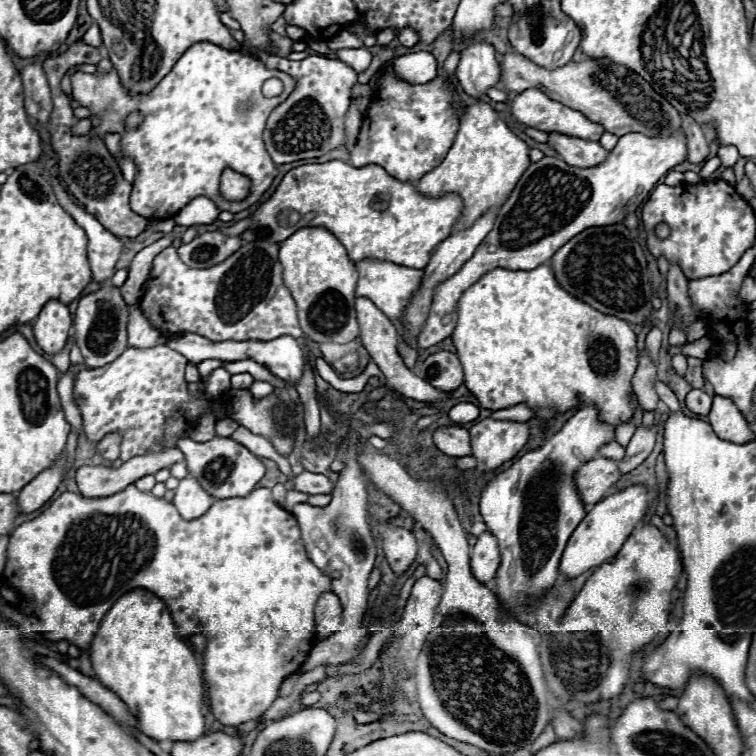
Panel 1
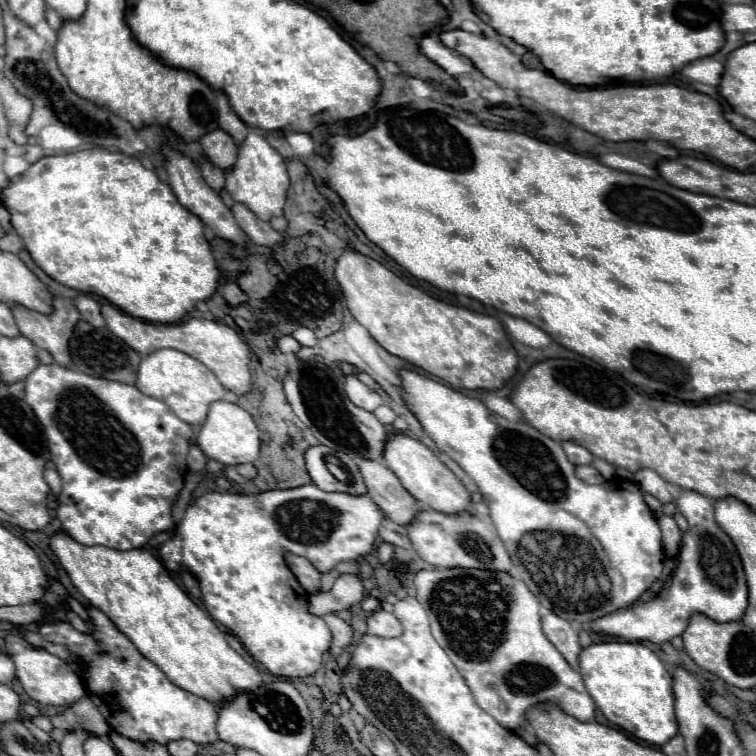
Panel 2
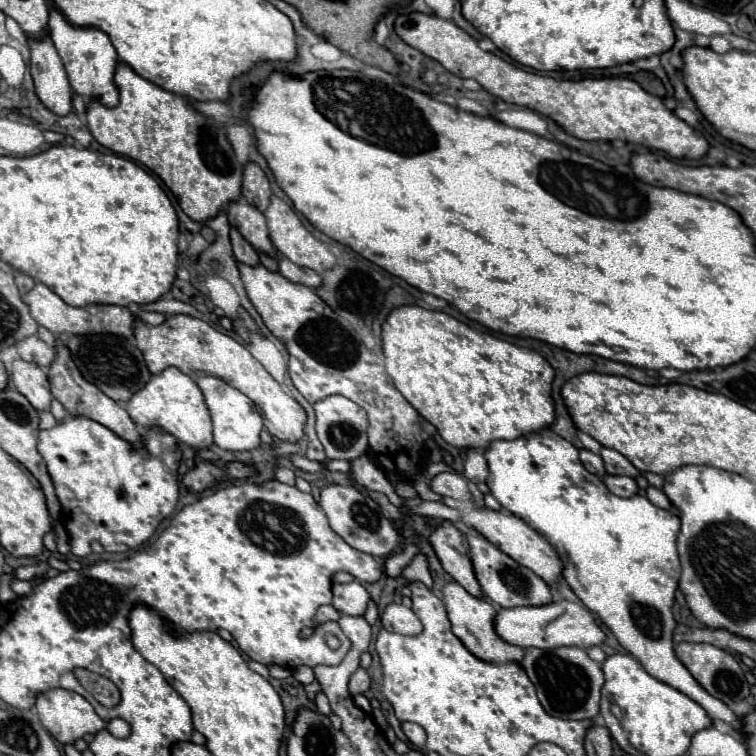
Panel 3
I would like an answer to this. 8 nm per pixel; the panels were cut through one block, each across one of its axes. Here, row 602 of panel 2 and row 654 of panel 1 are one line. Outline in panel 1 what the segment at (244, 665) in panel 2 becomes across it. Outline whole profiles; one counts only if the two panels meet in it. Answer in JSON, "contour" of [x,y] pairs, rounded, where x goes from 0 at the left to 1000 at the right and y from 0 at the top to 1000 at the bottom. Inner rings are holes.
{"contour":[[[180,778],[164,786],[138,815],[119,857],[122,881],[127,897],[146,910],[167,934],[183,947],[185,963],[193,974],[204,979],[238,979],[251,981],[270,971],[270,947],[267,947],[267,921],[270,921],[270,889],[267,878],[257,865],[257,857],[243,841],[235,839],[222,802],[204,783]]]}

